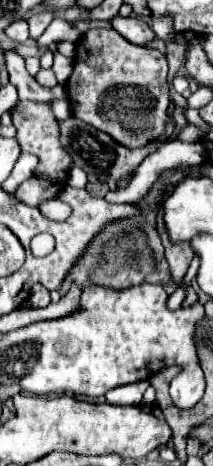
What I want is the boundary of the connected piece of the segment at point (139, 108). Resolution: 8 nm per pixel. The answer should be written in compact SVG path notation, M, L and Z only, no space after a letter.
M88 29L82 39L76 43L76 61L74 71L68 79L68 95L74 117L86 121L88 125L96 127L112 135L118 143L126 147L144 147L156 137L156 131L164 131L170 93L168 93L168 61L166 55L144 45L128 43L122 35L114 29Z

